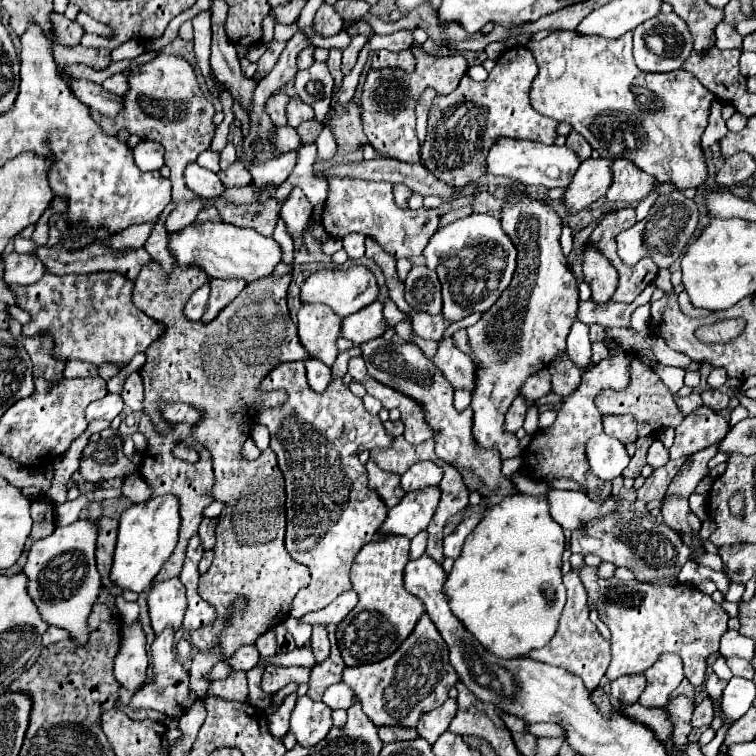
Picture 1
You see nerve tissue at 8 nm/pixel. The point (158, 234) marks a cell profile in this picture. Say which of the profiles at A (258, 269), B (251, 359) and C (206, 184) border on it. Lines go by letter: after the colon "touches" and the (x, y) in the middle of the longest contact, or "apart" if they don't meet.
A: touches (168, 247)
B: touches (161, 265)
C: apart

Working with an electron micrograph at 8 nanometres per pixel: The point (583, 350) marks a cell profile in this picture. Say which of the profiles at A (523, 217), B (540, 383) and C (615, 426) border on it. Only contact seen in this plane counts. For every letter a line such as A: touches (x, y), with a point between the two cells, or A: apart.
A: touches (568, 336)
B: apart
C: apart

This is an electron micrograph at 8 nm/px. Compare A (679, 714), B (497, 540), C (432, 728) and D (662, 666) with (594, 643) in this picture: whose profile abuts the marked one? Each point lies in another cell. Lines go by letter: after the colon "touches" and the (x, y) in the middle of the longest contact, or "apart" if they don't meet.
A: apart
B: touches (559, 617)
C: apart
D: apart

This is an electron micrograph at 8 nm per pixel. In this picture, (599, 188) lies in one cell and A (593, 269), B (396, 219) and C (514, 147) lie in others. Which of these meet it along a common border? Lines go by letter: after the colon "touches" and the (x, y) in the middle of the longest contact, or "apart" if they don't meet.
A: apart
B: apart
C: touches (574, 174)

